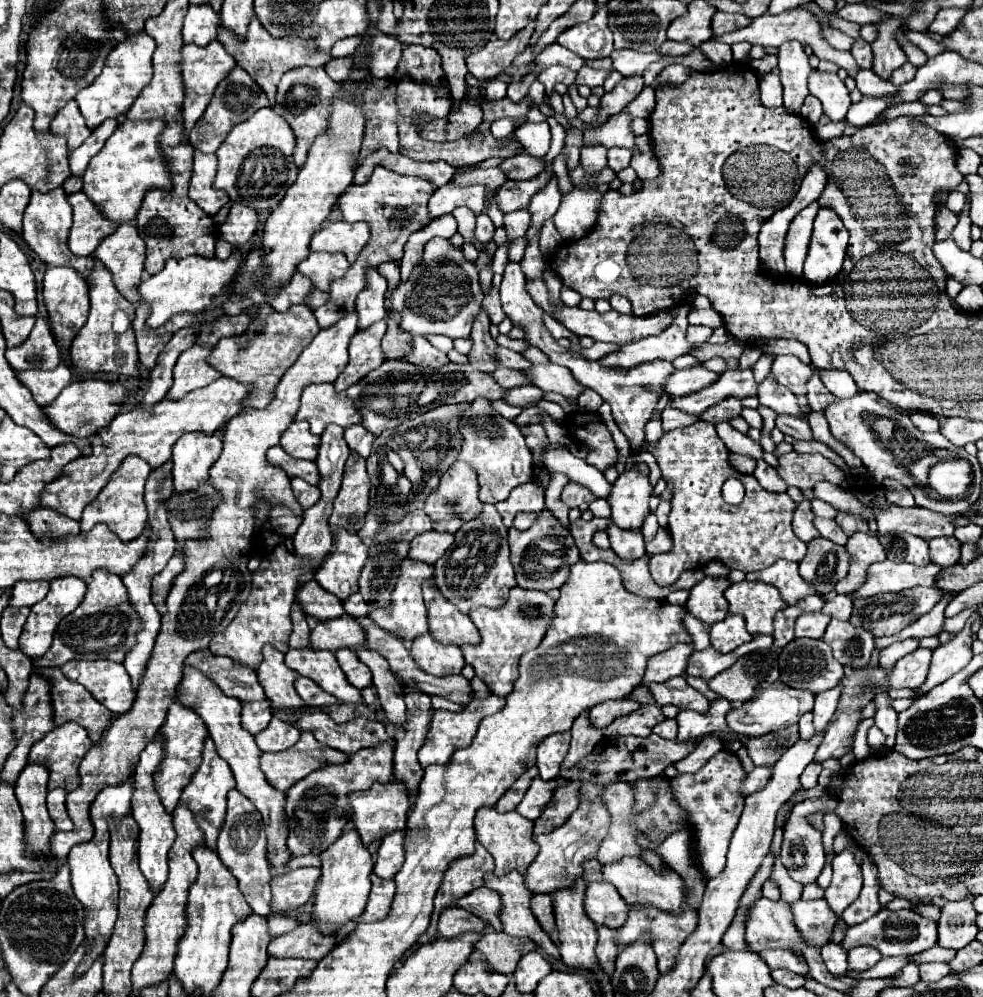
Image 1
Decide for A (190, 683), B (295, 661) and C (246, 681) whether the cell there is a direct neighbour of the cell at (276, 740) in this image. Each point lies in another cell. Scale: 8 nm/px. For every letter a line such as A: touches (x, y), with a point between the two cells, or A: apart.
A: touches (257, 744)
B: apart
C: apart

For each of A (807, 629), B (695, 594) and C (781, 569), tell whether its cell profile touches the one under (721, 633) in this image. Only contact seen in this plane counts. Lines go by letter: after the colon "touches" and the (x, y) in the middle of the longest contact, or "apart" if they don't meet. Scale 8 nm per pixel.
A: apart
B: touches (720, 620)
C: apart

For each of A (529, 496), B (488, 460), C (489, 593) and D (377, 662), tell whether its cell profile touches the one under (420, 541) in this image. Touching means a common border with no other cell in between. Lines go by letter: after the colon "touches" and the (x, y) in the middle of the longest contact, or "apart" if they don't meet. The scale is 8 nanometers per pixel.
A: apart
B: apart
C: touches (447, 550)
D: apart

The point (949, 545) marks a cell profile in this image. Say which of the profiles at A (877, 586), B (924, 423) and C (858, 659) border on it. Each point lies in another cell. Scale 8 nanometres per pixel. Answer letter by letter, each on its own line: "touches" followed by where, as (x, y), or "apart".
A: touches (937, 564)
B: apart
C: apart

